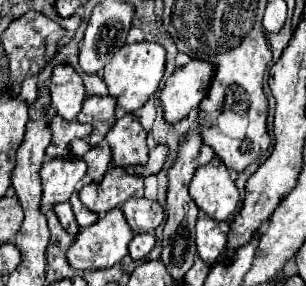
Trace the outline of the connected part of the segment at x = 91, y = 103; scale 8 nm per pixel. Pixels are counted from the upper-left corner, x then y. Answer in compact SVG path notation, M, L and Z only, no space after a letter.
M88 96L82 104L82 110L78 114L78 122L88 122L92 124L92 134L88 138L88 142L92 146L98 146L108 130L114 126L116 118L114 118L114 108L116 108L116 100L112 96Z

